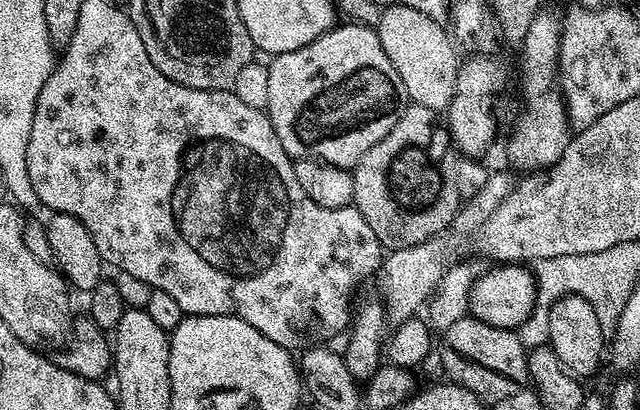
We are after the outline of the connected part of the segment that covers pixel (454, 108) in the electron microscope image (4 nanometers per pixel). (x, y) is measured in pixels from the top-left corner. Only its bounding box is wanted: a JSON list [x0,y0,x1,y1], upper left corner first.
[445,55,507,157]

